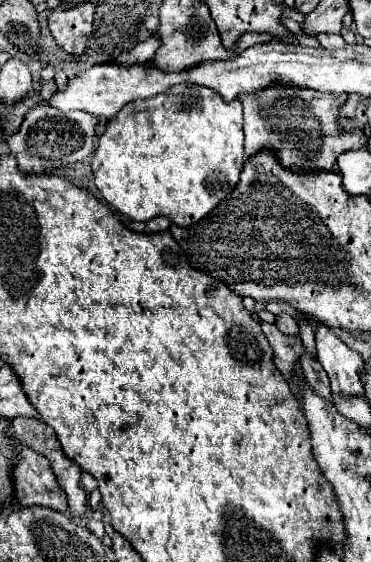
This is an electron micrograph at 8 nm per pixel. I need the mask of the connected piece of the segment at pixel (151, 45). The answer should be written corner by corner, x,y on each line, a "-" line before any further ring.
151,35
143,43
135,45
127,55
121,55
119,63
143,63
143,61
147,61
147,59
151,59
155,55
159,45
161,45
161,39
157,35

